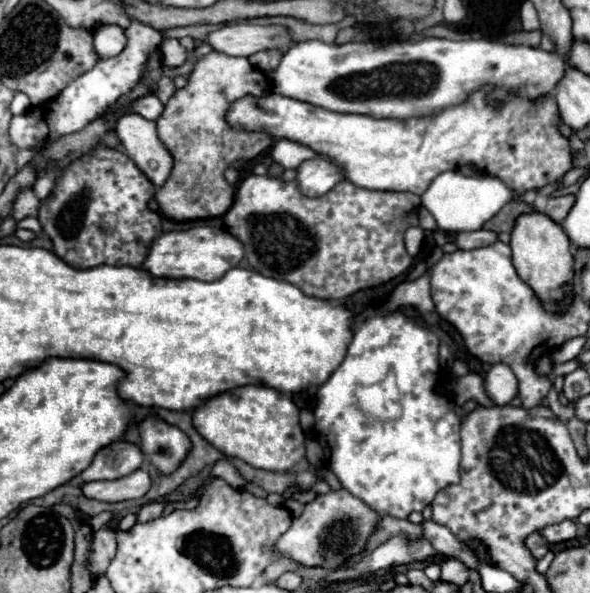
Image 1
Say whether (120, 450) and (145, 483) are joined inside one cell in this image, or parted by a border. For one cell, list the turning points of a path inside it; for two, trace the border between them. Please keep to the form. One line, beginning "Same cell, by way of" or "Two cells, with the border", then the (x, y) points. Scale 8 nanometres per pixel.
Two cells, with the border (82, 486), (91, 481), (120, 479), (144, 467)

